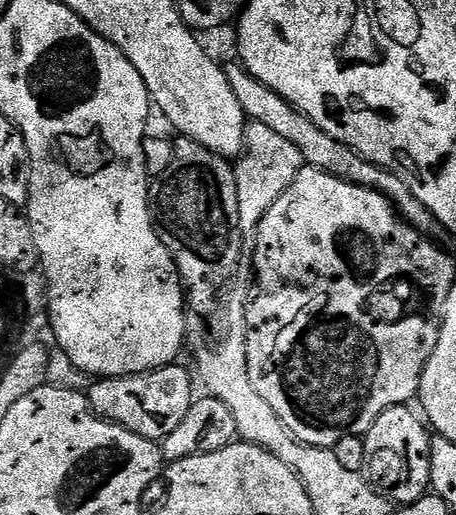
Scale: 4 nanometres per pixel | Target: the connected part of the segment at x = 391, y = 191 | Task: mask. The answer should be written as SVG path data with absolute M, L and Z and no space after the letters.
M233 63L232 66L227 66L226 72L234 95L238 95L238 103L242 103L245 118L251 119L255 124L270 127L270 131L274 131L274 135L282 135L282 139L290 139L290 143L294 143L294 147L298 147L305 166L318 171L326 171L346 183L378 191L392 202L397 213L408 224L413 225L422 234L431 234L431 229L437 228L435 215L426 207L422 207L422 203L418 203L418 199L414 199L410 187L406 187L406 183L402 183L402 179L398 179L382 167L362 159L362 155L358 155L358 151L346 147L344 143L338 143L338 139L330 139L330 135L326 135L326 131L319 129L305 113L296 110L285 97L278 95L273 89L251 77L243 65Z

